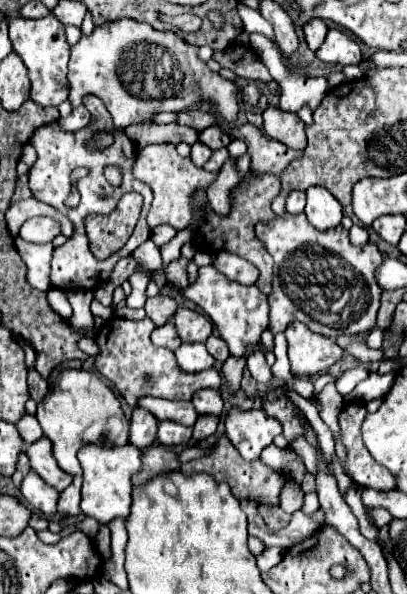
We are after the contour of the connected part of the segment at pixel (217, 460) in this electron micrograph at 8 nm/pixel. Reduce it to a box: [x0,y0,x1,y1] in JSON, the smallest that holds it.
[180,437,286,505]

